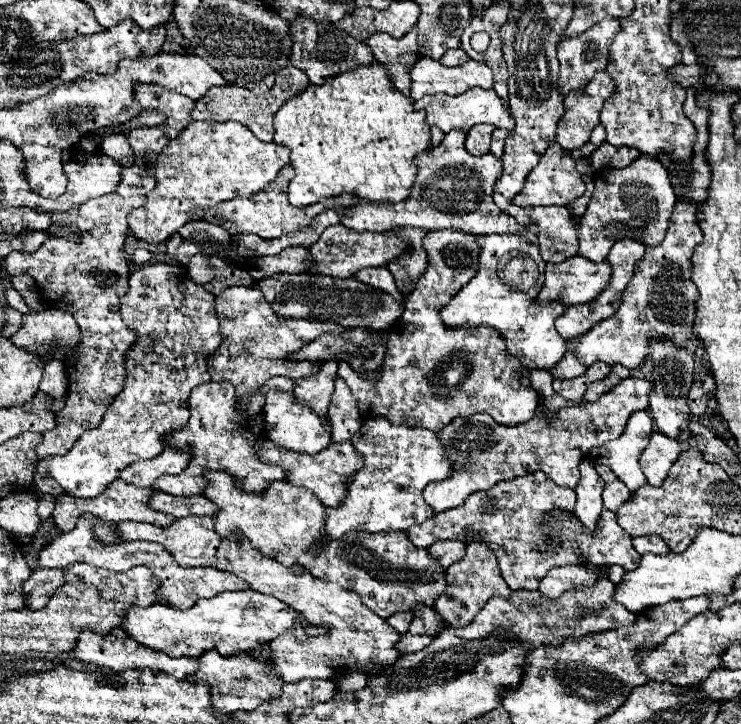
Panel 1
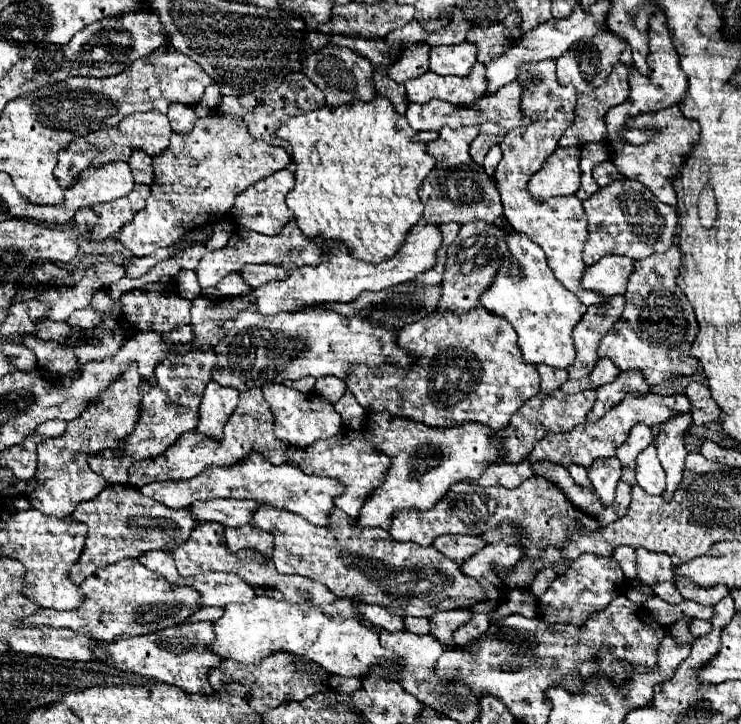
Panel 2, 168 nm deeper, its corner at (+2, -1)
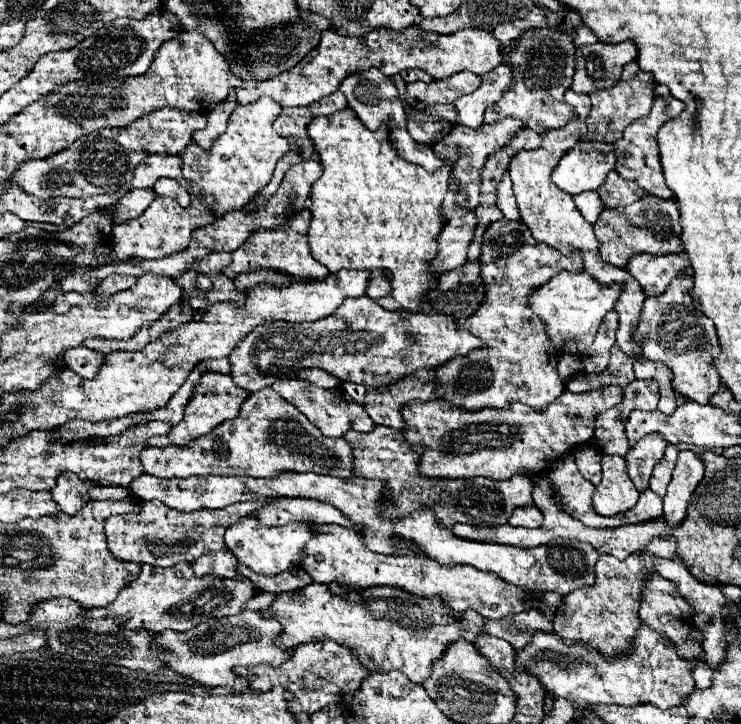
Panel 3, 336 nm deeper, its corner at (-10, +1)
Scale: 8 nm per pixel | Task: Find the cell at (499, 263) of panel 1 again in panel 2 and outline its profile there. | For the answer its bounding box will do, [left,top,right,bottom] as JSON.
[480,231,586,369]

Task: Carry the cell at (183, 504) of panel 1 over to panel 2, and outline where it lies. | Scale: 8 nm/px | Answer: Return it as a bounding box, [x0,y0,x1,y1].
[188,499,256,527]

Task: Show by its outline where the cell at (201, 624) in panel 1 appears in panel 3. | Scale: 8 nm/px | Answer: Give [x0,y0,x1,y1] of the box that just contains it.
[270,583,486,683]

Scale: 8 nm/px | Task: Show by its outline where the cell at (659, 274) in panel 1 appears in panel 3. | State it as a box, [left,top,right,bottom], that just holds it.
[636,275,720,405]

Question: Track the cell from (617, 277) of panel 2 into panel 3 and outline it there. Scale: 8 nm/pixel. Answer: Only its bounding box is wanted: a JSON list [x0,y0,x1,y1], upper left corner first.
[626,255,690,297]

